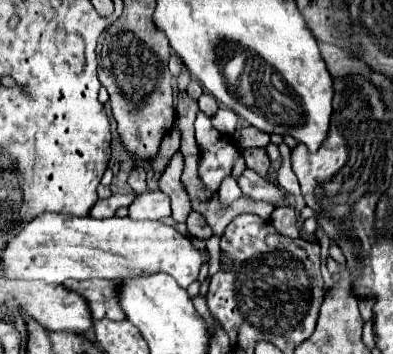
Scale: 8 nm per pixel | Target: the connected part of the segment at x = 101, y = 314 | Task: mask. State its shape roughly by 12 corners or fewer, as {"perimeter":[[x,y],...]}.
{"perimeter":[[67,281],[93,319],[123,321],[115,281]]}

